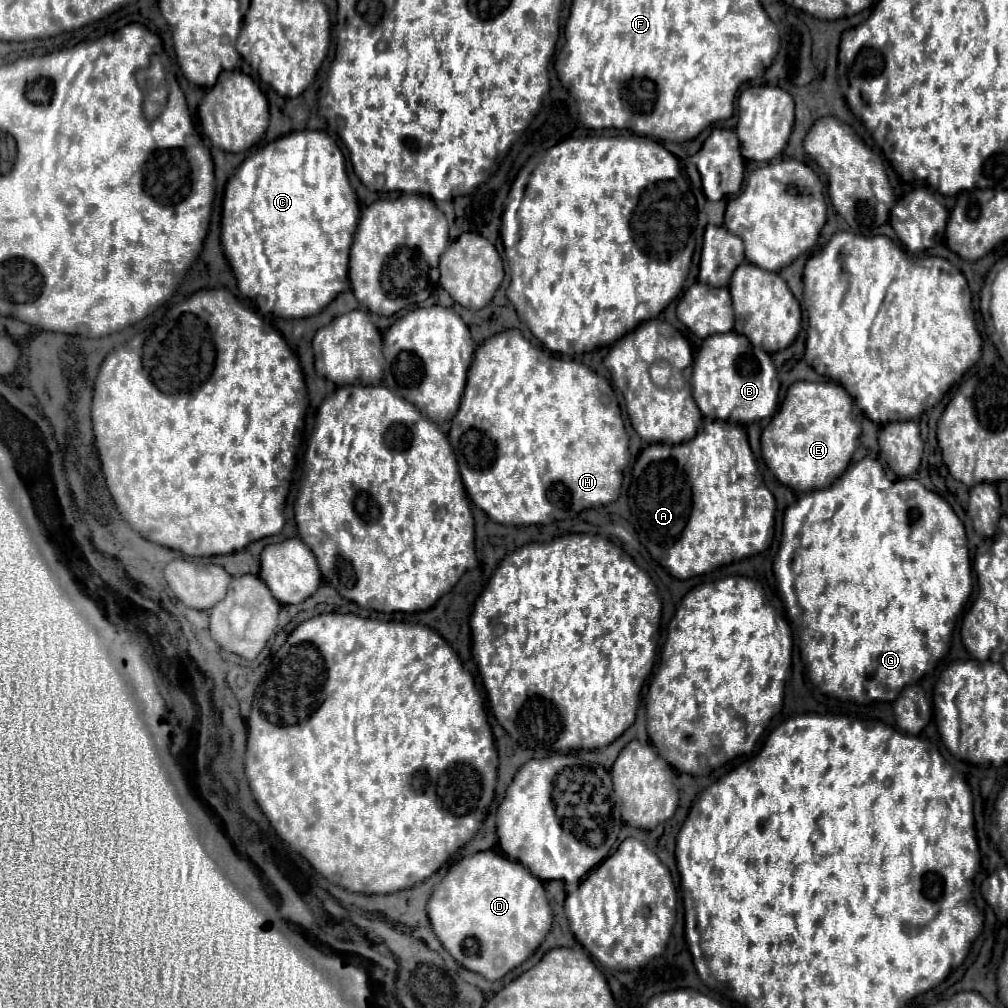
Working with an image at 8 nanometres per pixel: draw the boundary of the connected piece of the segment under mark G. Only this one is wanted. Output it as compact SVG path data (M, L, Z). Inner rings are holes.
M863 458L857 464L851 464L847 472L829 488L815 490L803 494L784 514L783 534L778 554L774 561L774 575L776 578L775 592L781 598L787 598L784 607L787 619L797 620L797 626L791 626L793 631L800 633L800 654L807 668L809 680L823 692L835 698L871 698L891 702L911 682L920 680L927 672L934 669L936 664L948 651L950 634L955 627L955 620L964 612L964 606L970 601L973 588L972 566L969 562L967 538L963 522L957 518L953 508L935 492L927 490L921 482L913 478L901 478L891 483L888 480L883 466L873 458Z

